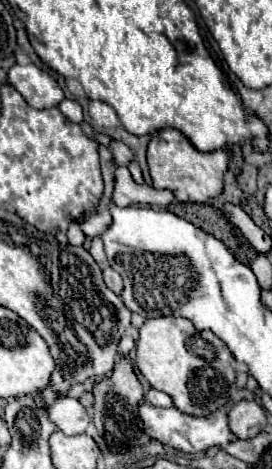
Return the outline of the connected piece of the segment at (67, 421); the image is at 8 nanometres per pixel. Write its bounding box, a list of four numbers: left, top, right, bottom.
[50,397,92,435]

